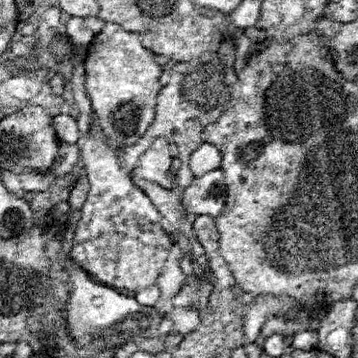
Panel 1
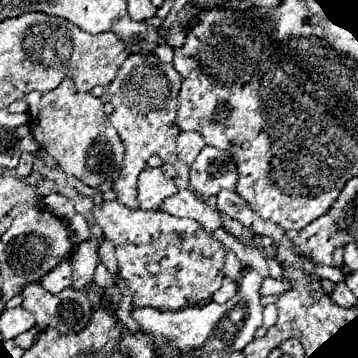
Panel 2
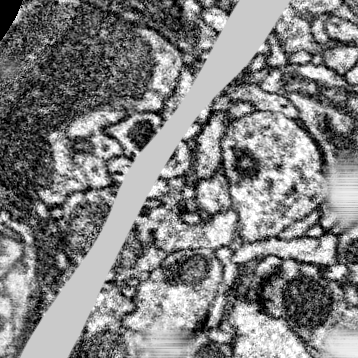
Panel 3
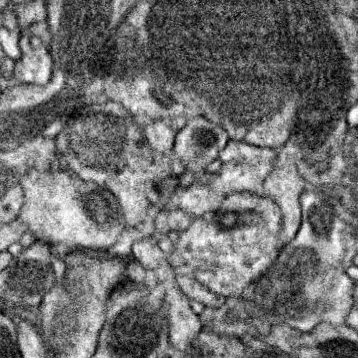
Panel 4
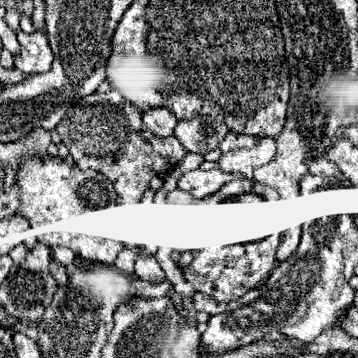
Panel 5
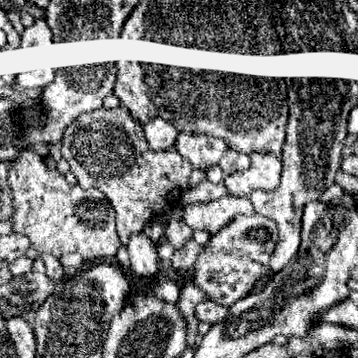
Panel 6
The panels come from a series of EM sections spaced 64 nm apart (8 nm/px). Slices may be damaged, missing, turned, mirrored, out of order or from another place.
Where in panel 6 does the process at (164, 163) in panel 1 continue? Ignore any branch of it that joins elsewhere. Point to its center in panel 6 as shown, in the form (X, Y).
(209, 218)

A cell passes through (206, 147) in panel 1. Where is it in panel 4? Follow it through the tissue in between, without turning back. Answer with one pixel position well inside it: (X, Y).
(161, 137)

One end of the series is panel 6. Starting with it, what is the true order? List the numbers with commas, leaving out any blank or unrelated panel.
6, 5, 4, 3, 2, 1

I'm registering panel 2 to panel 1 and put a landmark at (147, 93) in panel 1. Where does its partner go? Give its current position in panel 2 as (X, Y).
(103, 128)

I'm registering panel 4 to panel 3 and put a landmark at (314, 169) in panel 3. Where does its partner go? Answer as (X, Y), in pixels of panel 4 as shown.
(251, 275)

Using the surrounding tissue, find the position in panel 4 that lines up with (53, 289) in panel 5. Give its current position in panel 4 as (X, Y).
(52, 277)

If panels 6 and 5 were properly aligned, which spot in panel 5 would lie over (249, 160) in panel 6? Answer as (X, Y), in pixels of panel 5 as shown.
(248, 141)

